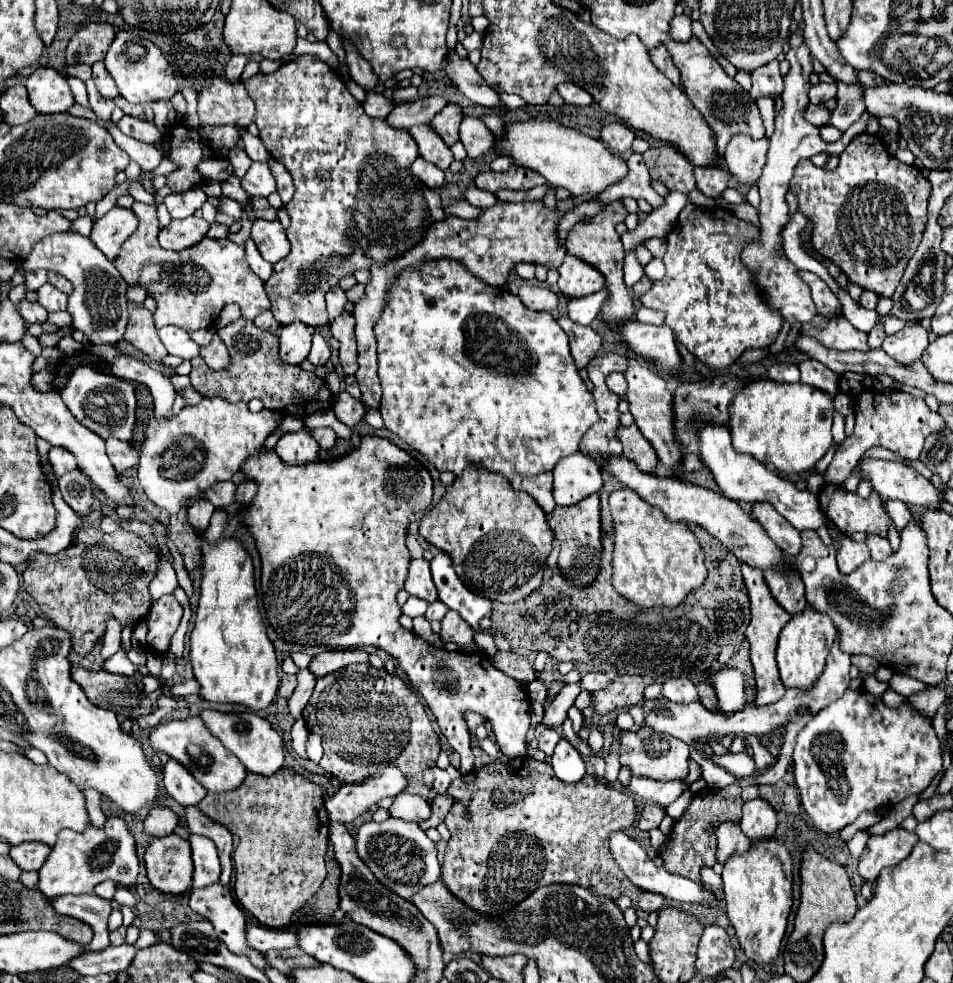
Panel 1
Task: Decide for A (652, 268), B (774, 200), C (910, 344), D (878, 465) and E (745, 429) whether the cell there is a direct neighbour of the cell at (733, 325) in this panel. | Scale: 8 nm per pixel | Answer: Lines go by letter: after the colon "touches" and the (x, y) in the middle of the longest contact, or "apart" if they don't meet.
A: touches (664, 273)
B: touches (753, 278)
C: apart
D: apart
E: apart

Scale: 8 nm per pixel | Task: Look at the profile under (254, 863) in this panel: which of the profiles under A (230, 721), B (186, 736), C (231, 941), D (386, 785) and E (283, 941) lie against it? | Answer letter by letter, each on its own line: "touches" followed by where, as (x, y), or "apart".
A: touches (264, 775)
B: touches (229, 790)
C: touches (241, 907)
D: touches (326, 811)
E: touches (271, 927)

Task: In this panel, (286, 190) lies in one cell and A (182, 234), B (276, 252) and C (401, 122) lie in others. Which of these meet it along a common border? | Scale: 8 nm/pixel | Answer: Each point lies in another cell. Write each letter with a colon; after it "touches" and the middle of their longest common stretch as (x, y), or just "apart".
A: apart
B: apart
C: apart

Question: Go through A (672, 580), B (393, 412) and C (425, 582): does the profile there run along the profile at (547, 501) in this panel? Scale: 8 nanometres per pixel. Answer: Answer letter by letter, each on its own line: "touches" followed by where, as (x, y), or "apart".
A: apart
B: touches (530, 476)
C: apart

